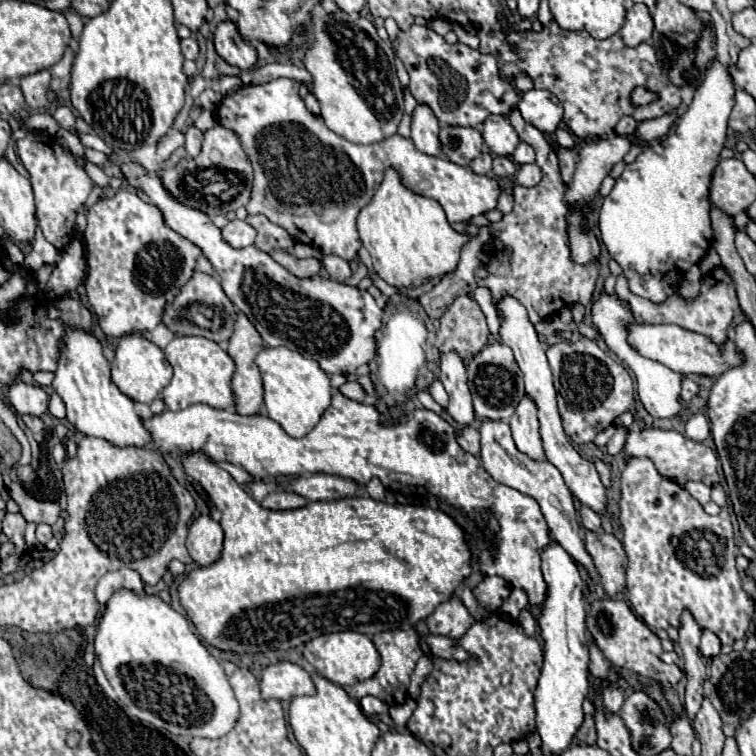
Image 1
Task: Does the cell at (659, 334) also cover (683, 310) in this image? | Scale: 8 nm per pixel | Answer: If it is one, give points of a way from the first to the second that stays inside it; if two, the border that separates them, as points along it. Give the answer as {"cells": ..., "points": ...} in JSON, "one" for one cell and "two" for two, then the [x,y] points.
{"cells":"two","points":[[634,322],[653,325],[679,325],[679,327],[683,327],[687,331],[700,333],[717,345],[724,345],[731,339]]}

